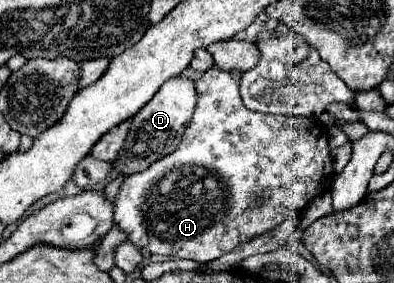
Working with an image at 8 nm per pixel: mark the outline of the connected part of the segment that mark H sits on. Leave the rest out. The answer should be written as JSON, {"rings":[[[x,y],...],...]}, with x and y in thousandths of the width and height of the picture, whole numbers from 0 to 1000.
{"rings":[[[551,233],[525,247],[495,290],[505,360],[449,530],[398,565],[368,608],[322,622],[307,650],[292,707],[292,792],[327,827],[343,869],[383,898],[525,933],[607,862],[683,820],[734,763],[769,756],[789,707],[835,678],[850,601],[830,452],[799,417],[637,396],[612,360],[607,276],[612,254],[602,247],[571,254]]]}

